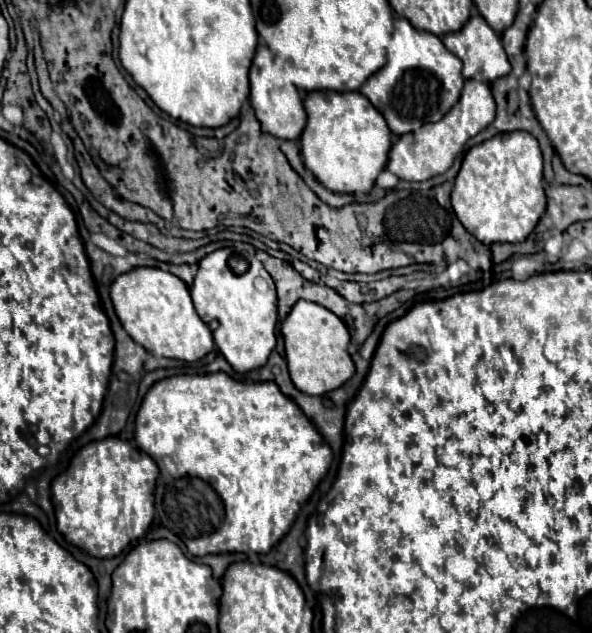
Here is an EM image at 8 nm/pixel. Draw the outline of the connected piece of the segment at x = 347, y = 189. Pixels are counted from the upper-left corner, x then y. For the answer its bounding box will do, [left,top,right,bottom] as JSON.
[299,90,393,194]

